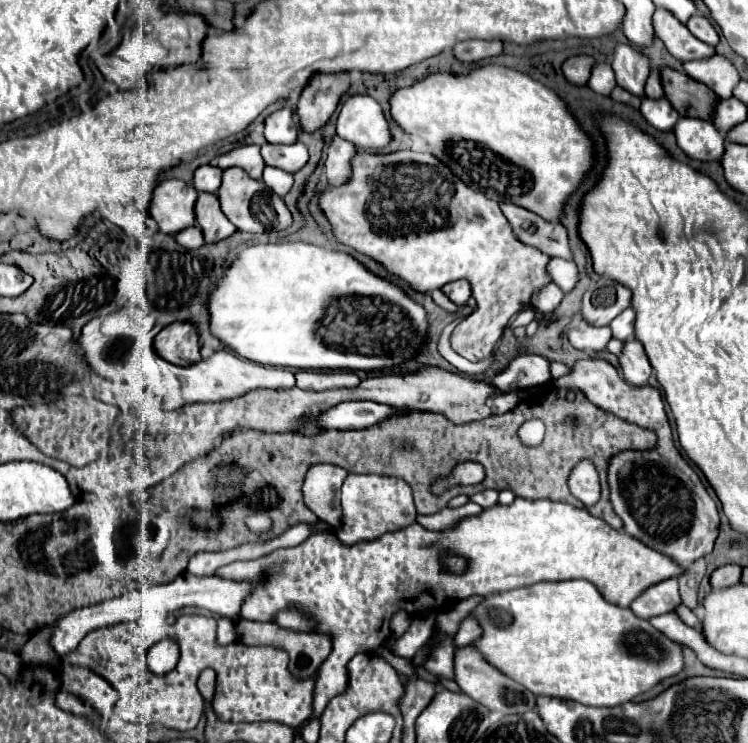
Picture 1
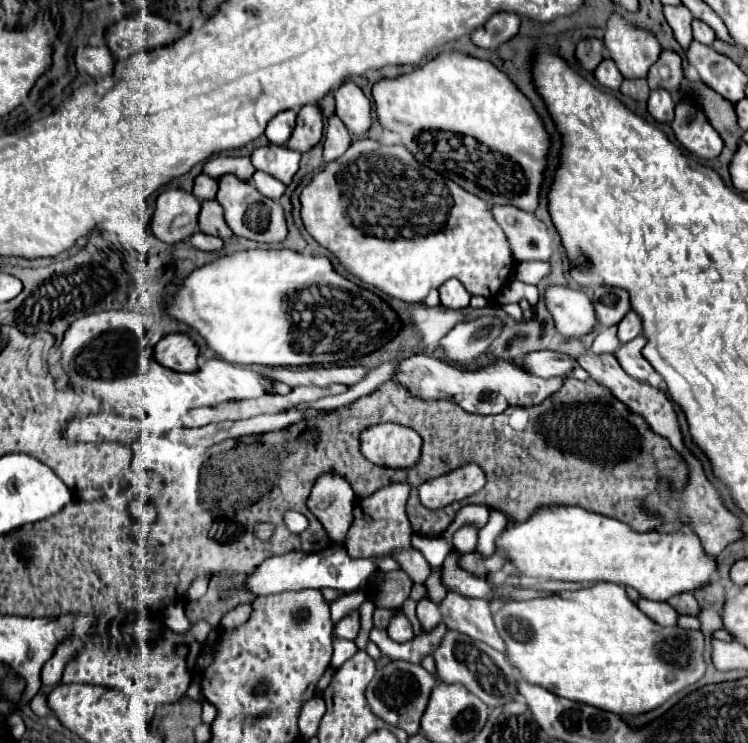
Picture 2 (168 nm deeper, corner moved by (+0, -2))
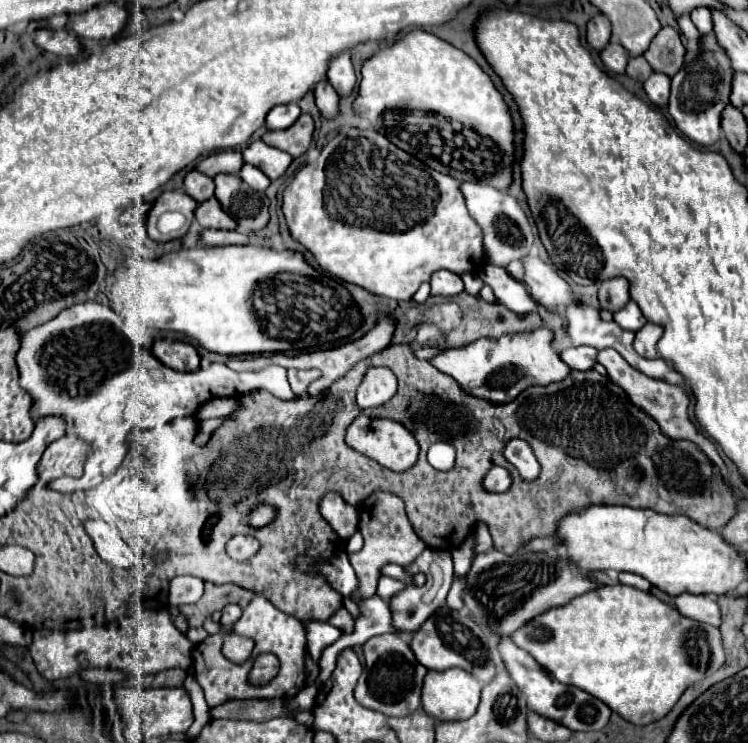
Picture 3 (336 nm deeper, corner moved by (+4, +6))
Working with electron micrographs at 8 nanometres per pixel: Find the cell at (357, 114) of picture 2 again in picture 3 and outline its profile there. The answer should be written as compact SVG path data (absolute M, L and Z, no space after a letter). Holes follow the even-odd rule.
M343 51L335 57L331 57L329 69L327 69L327 79L337 89L339 95L351 93L351 89L355 87L355 71L353 71L353 65L351 65L349 51Z

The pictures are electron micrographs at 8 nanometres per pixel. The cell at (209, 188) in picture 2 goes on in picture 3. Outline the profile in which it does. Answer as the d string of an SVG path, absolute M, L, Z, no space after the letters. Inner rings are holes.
M195 169L185 175L185 193L189 197L193 197L197 203L203 203L203 201L211 199L213 197L213 191L215 191L213 179L197 173Z

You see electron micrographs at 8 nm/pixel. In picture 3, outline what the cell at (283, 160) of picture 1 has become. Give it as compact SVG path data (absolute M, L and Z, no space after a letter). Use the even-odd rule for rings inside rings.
M255 141L243 151L243 161L259 167L271 181L275 181L289 167L291 155L285 151L279 151L275 147L269 147L263 141Z

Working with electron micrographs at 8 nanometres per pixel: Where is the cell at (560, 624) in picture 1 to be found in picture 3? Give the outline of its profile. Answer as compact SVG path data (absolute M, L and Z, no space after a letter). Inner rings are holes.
M607 585L597 591L589 591L587 595L579 595L563 607L537 615L513 633L511 639L515 645L531 653L555 679L595 695L611 711L619 713L633 725L659 721L673 709L689 685L703 681L725 665L719 627L683 617L671 603L629 585Z

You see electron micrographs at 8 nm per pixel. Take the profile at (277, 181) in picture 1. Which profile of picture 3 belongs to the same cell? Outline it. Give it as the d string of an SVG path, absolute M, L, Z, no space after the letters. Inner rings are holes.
M245 163L241 169L239 169L239 177L249 185L249 187L253 187L253 189L257 189L257 191L265 191L267 187L269 187L269 177L265 177L265 173L261 173L257 167L253 167L253 165L249 165L249 163Z

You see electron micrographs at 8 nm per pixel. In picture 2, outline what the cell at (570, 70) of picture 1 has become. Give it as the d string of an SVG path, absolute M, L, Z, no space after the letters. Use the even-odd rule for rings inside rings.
M583 39L579 41L577 45L577 51L575 51L575 57L579 61L579 65L585 69L585 71L595 71L595 67L601 63L603 55L601 55L601 49L603 49L603 43L597 41L597 39Z

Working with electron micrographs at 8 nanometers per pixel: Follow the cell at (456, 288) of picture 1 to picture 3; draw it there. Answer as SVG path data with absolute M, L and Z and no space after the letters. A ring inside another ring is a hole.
M435 271L431 277L431 295L459 295L463 281L453 271Z

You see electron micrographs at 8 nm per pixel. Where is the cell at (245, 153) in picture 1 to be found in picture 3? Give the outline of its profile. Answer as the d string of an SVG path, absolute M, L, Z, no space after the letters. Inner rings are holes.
M219 151L199 161L195 169L207 177L215 177L219 173L237 173L241 165L243 165L243 159L239 151Z

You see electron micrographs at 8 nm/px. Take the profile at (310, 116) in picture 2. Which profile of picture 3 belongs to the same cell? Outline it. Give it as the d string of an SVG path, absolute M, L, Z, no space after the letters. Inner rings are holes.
M303 113L297 119L297 123L291 125L289 129L267 131L261 139L271 147L277 147L277 149L289 153L291 157L299 157L309 149L311 137L313 137L313 119L311 119L311 115Z

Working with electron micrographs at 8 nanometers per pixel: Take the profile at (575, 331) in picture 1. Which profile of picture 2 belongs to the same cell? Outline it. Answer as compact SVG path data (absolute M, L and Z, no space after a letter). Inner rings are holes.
M549 287L545 291L545 301L555 319L555 327L563 337L583 339L595 331L597 319L593 305L583 291L569 287Z

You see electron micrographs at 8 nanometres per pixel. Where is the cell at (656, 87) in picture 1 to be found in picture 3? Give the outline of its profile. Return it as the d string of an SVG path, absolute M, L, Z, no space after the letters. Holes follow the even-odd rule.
M663 27L653 37L649 49L643 53L653 71L661 71L669 77L673 77L683 67L683 55L685 47L681 43L679 33L673 27Z

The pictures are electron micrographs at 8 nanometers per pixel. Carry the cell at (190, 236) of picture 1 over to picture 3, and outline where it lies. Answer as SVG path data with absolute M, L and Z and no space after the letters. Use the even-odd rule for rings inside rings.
M205 229L201 235L203 235L205 245L249 245L249 237L239 231Z

